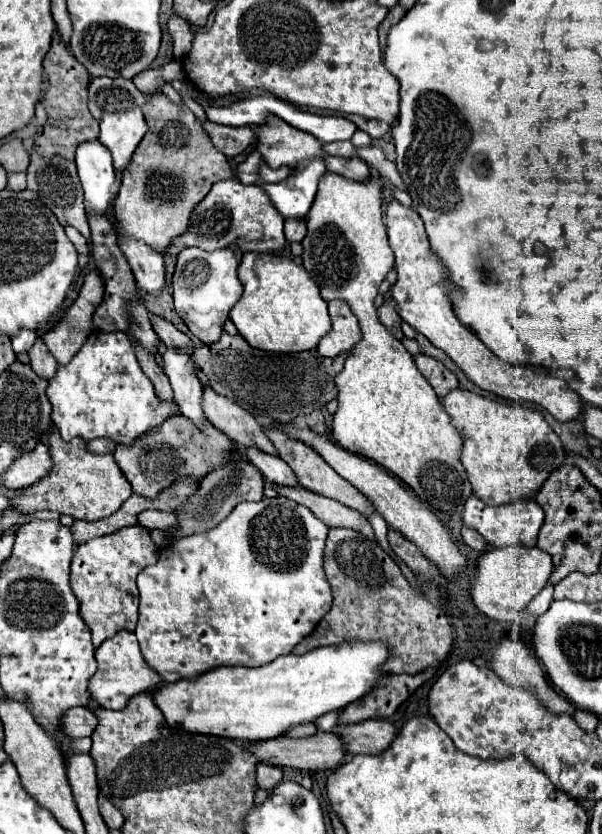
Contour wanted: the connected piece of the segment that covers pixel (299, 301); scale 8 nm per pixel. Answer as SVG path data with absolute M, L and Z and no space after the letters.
M245 253L239 265L239 279L245 287L241 299L231 309L229 319L235 323L241 337L249 341L255 349L269 353L295 353L315 349L321 337L331 329L327 303L319 295L319 287L309 279L305 267L293 263L289 257L277 253Z

